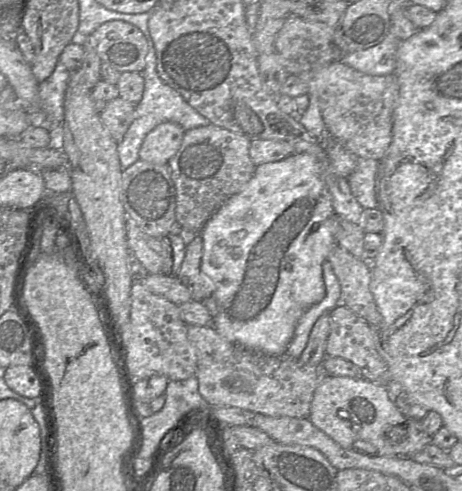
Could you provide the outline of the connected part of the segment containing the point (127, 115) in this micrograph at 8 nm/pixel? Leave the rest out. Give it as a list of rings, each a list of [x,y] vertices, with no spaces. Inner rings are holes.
[[[120,96],[106,103],[100,112],[100,118],[112,138],[118,144],[123,139],[134,118],[135,104]]]

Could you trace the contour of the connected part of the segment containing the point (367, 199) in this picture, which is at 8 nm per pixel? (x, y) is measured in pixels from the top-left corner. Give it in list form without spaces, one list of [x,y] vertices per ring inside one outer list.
[[[358,158],[357,166],[347,178],[351,192],[363,208],[377,208],[375,184],[379,160]]]

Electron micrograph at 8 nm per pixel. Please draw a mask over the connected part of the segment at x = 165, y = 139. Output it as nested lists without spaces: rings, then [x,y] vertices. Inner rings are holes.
[[[160,123],[144,138],[139,150],[139,159],[154,164],[168,164],[181,145],[184,131],[176,123]]]

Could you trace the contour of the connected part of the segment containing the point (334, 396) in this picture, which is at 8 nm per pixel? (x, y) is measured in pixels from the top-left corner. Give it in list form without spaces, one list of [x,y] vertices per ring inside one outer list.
[[[327,376],[316,388],[311,402],[309,420],[345,449],[373,456],[411,457],[420,451],[431,437],[421,430],[418,421],[403,415],[389,397],[385,386],[362,378]]]

